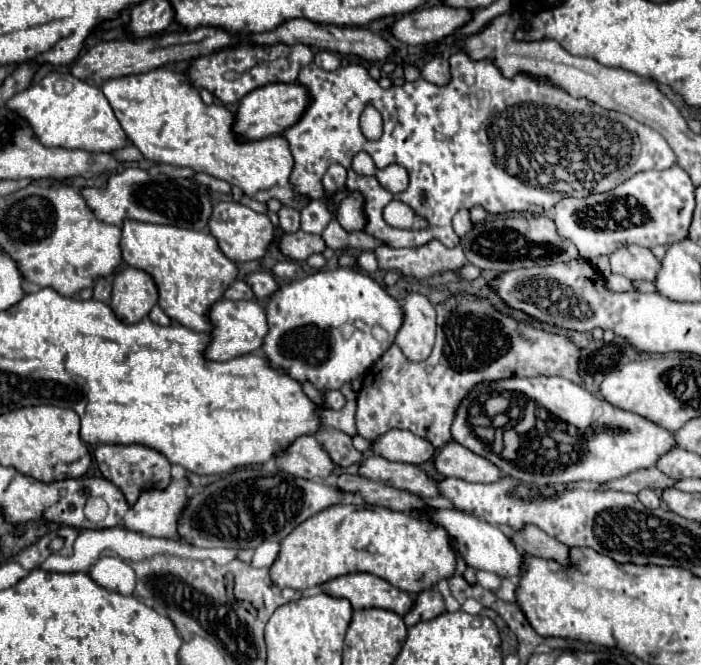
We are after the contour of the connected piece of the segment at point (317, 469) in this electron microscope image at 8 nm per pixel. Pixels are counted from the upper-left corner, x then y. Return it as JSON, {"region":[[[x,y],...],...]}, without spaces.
{"region":[[[314,435],[296,437],[284,451],[274,455],[274,461],[282,471],[302,479],[326,479],[334,471],[332,459],[320,447]]]}

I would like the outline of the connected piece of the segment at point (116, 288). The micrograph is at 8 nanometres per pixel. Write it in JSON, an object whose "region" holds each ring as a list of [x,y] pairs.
{"region":[[[126,267],[112,283],[110,307],[122,323],[138,323],[158,303],[158,289],[152,277],[140,269]]]}

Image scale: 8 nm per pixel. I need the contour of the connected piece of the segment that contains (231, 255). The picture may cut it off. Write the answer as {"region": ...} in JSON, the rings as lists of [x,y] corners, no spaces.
{"region":[[[220,201],[212,209],[212,219],[208,219],[208,229],[216,237],[220,251],[234,263],[262,259],[268,245],[274,241],[274,227],[266,213],[256,213],[242,203]]]}

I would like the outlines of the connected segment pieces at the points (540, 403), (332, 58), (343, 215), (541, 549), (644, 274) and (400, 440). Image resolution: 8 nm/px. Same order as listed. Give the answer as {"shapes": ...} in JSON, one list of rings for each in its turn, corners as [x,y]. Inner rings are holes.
{"shapes":[[[[508,377],[492,383],[476,385],[456,409],[452,421],[452,439],[472,453],[488,459],[496,465],[504,475],[520,479],[528,485],[560,485],[560,483],[608,483],[620,479],[632,471],[648,469],[656,465],[656,461],[670,451],[674,443],[674,435],[660,425],[610,405],[604,399],[594,397],[582,385],[576,385],[564,377]],[[504,391],[514,393],[514,401],[532,403],[536,415],[536,427],[530,431],[536,437],[536,445],[520,445],[510,451],[510,457],[502,457],[502,449],[492,449],[492,445],[484,445],[480,437],[476,437],[474,429],[468,421],[468,411],[472,405],[484,405],[488,397],[502,395]]],[[[318,51],[314,55],[314,63],[318,67],[322,67],[324,71],[334,71],[334,69],[340,67],[340,57],[336,53],[332,53],[332,51]]],[[[352,193],[346,199],[342,199],[338,211],[336,211],[336,219],[342,225],[344,231],[362,231],[366,225],[366,217],[362,211],[362,195],[360,193]]],[[[526,525],[522,531],[514,533],[510,539],[520,553],[526,553],[532,557],[554,559],[566,567],[570,565],[570,547],[560,543],[558,539],[552,539],[536,525]]],[[[624,245],[610,255],[612,273],[620,273],[628,279],[652,281],[660,269],[660,261],[650,249],[640,245]]],[[[404,429],[386,431],[384,435],[372,441],[370,449],[374,455],[382,455],[388,461],[414,463],[414,465],[430,461],[436,453],[436,449],[426,439]]]]}

